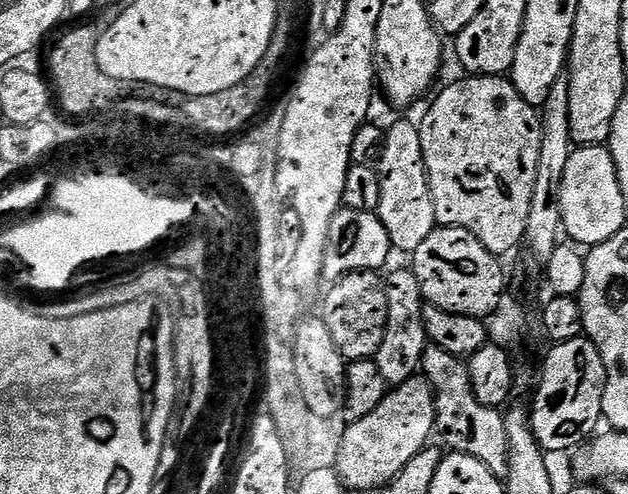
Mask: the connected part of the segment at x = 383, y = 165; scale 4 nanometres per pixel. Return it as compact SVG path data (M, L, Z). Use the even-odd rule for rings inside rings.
M397 121L385 129L385 146L381 160L377 162L379 175L379 207L376 214L381 218L383 227L387 227L387 235L391 239L394 250L402 249L405 255L412 255L438 228L435 215L435 203L429 190L429 176L423 159L423 143L421 130L409 121Z

